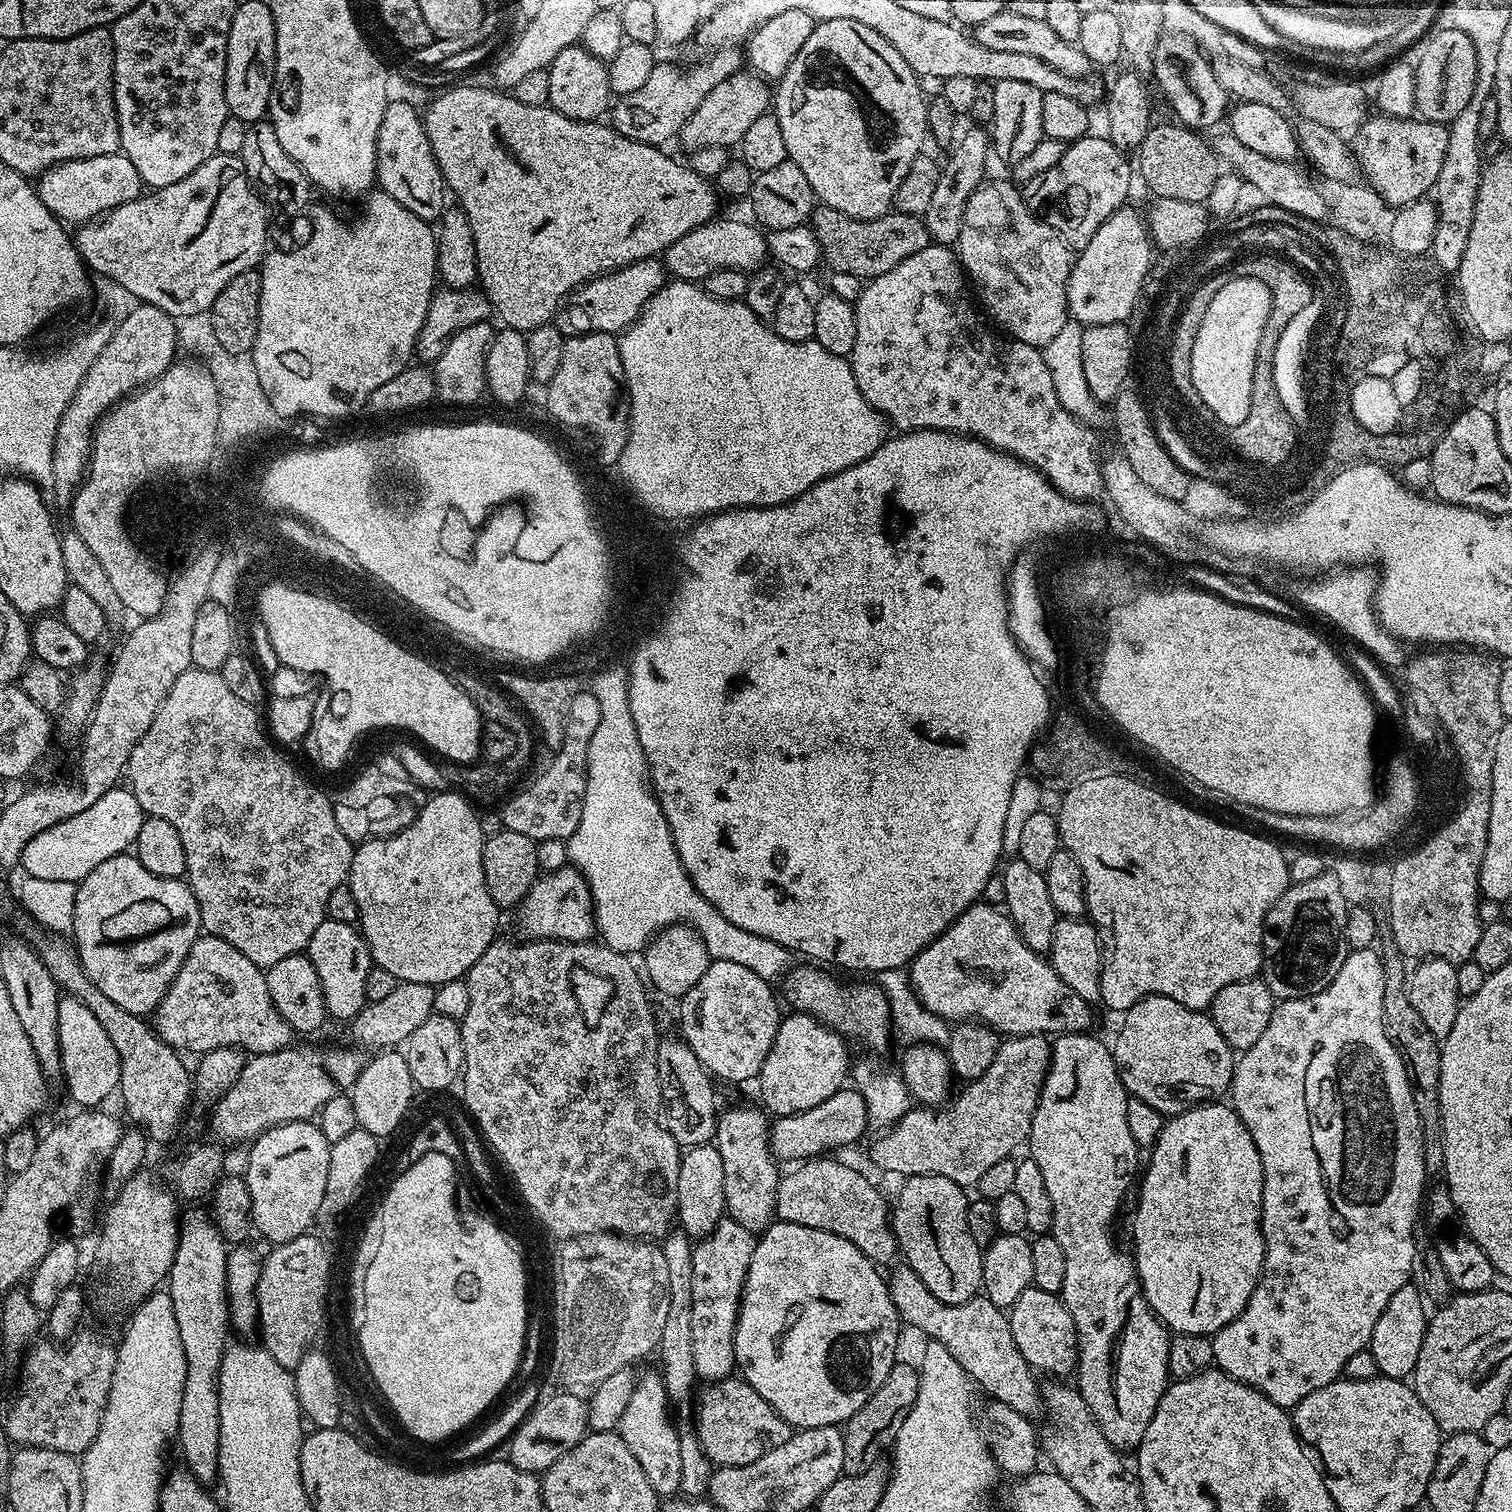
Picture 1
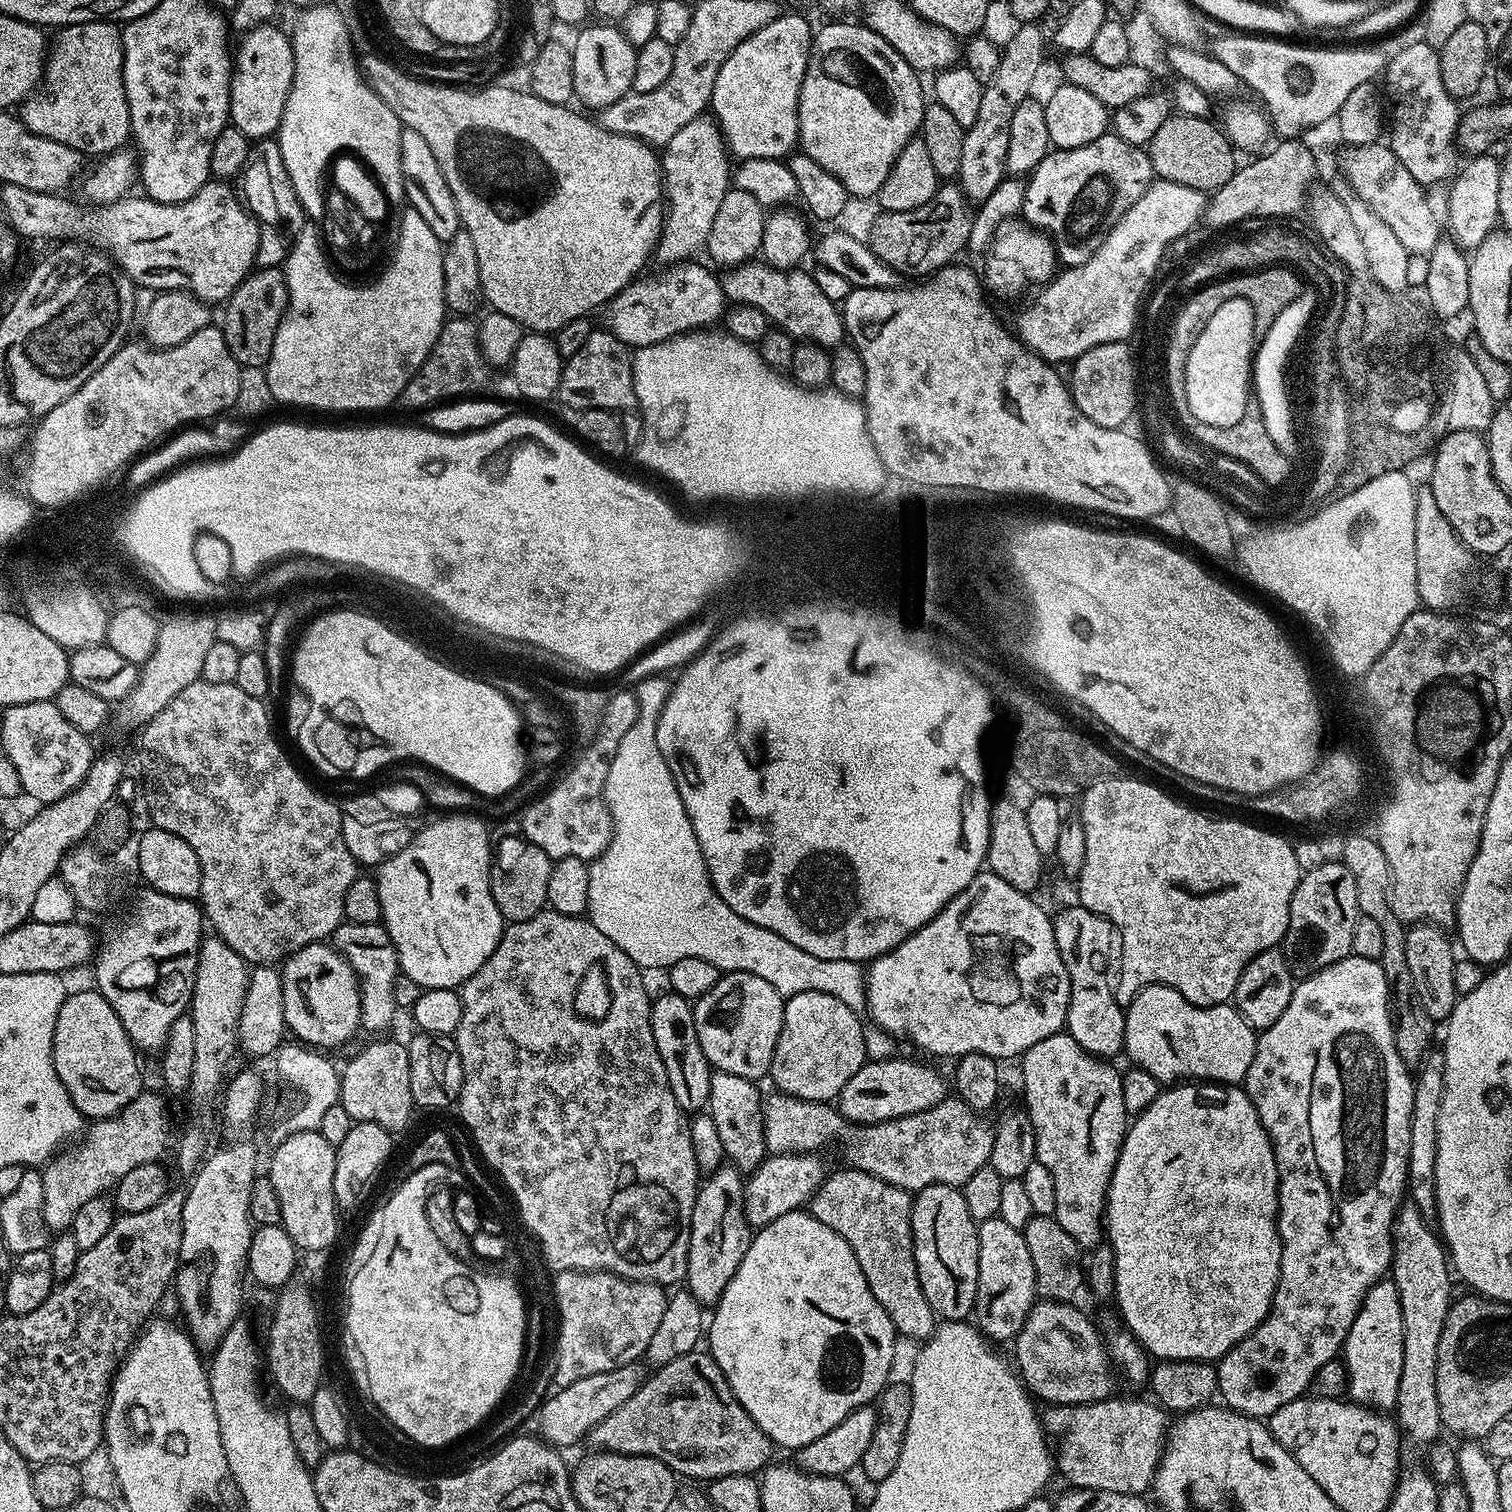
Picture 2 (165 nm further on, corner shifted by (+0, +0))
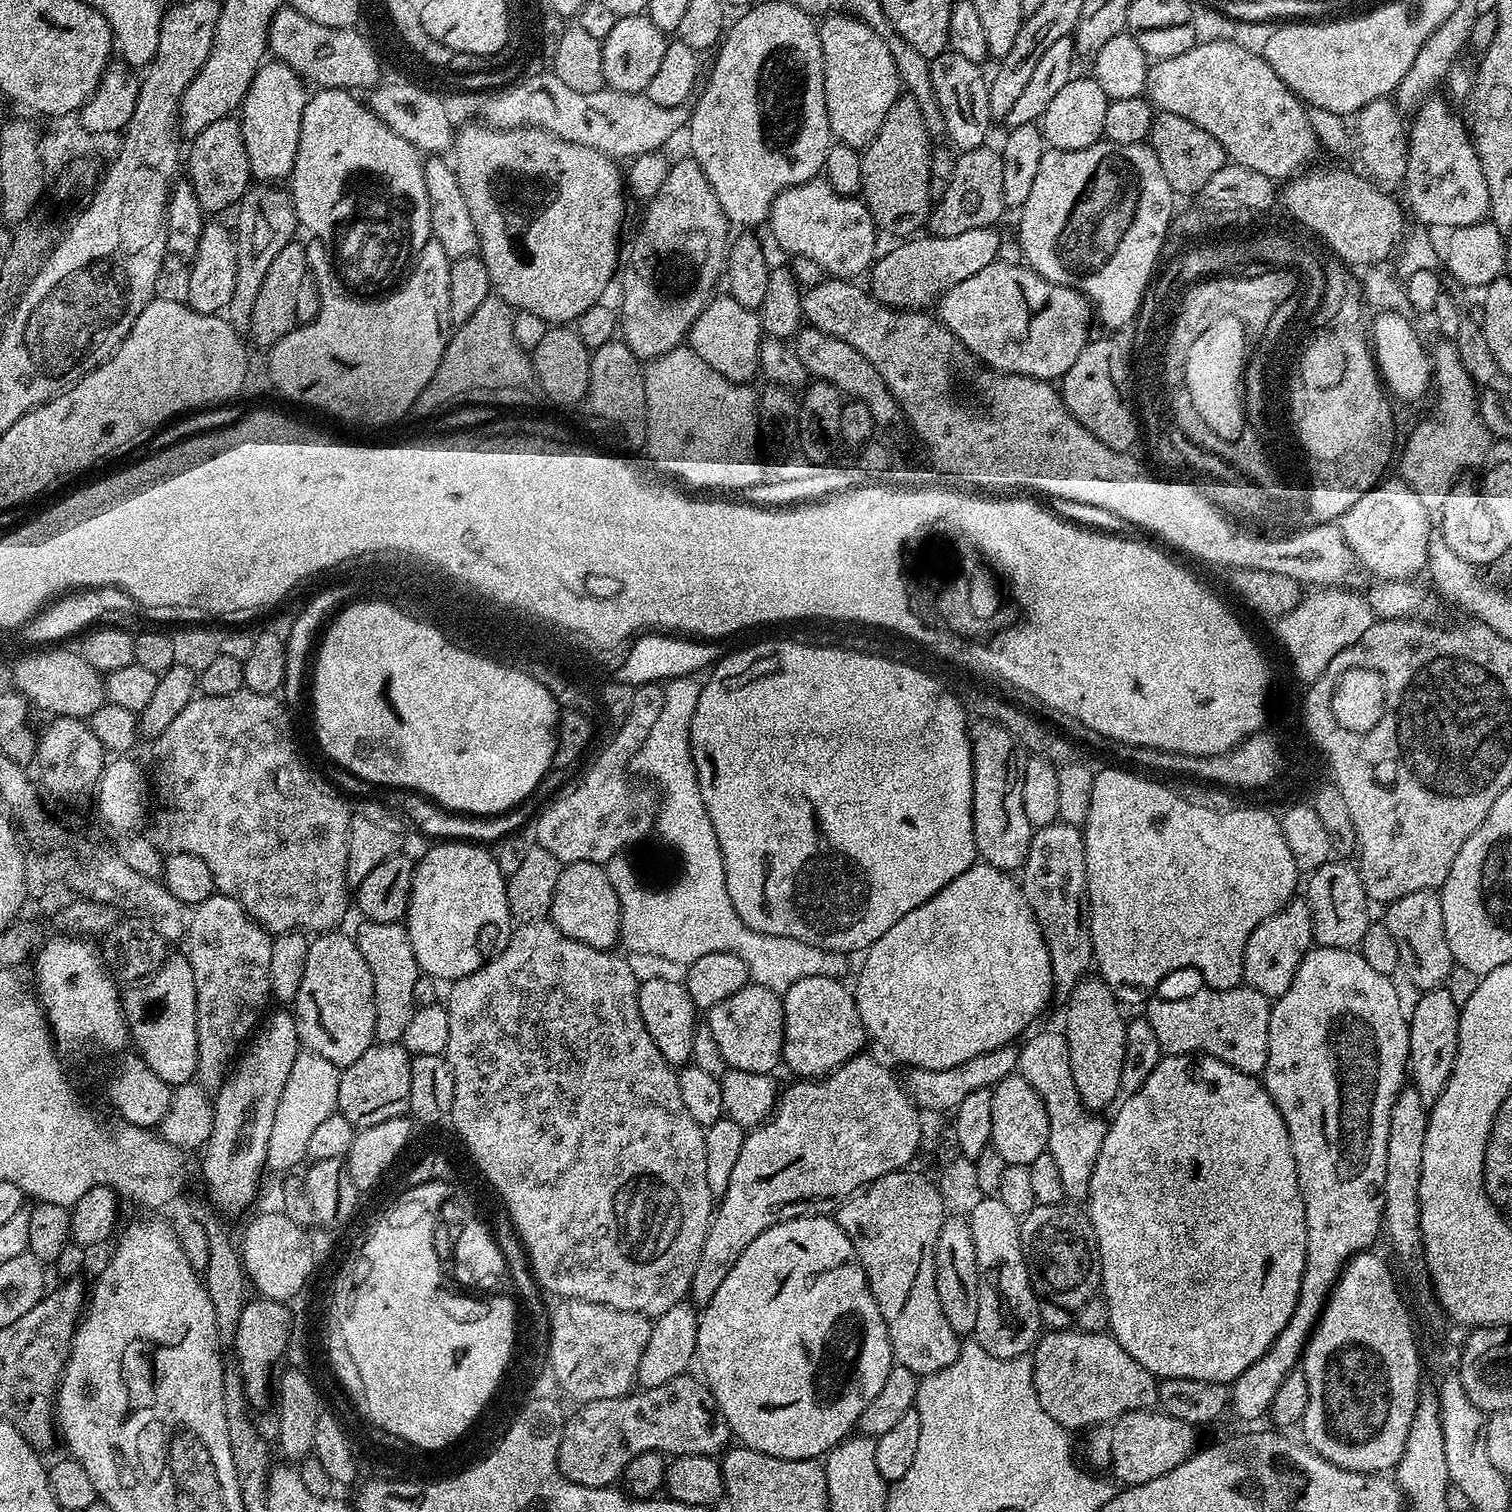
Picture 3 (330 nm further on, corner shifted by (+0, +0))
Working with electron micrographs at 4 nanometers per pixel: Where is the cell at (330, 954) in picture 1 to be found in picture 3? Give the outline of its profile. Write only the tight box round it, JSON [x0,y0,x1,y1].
[354,922,422,1044]

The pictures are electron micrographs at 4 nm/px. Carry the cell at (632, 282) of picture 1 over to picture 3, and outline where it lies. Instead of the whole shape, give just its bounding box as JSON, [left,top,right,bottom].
[686,294,761,382]

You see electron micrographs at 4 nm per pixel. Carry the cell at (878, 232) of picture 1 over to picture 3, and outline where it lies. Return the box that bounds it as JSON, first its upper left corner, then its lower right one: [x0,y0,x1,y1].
[926,147,1006,236]

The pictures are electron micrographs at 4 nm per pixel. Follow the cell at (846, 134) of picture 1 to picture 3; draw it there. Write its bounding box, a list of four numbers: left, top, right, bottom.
[818,14,902,150]

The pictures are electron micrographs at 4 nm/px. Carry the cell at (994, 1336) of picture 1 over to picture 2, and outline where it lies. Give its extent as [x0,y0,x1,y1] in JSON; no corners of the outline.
[1042,1398,1170,1496]

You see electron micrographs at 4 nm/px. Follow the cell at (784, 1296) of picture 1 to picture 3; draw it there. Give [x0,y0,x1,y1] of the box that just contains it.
[695,1214,894,1460]

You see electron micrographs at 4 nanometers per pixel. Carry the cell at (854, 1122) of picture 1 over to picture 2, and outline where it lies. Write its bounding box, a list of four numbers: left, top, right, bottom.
[838,1059,950,1126]

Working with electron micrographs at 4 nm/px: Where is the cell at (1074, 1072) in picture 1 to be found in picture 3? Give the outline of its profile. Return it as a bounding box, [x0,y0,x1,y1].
[1018,1031,1106,1202]

